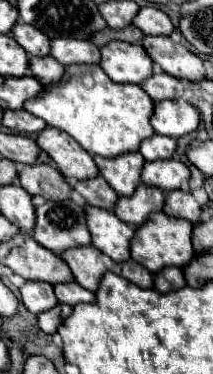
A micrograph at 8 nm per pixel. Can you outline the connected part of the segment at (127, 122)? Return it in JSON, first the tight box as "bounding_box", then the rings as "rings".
{"bounding_box":[24,63,154,159],"rings":[[[78,63],[66,67],[62,79],[28,99],[24,109],[44,119],[46,125],[64,129],[90,155],[110,159],[136,151],[142,139],[154,133],[154,129],[150,129],[150,109],[154,109],[154,103],[146,97],[146,91],[134,83],[114,83],[100,65]]]}

